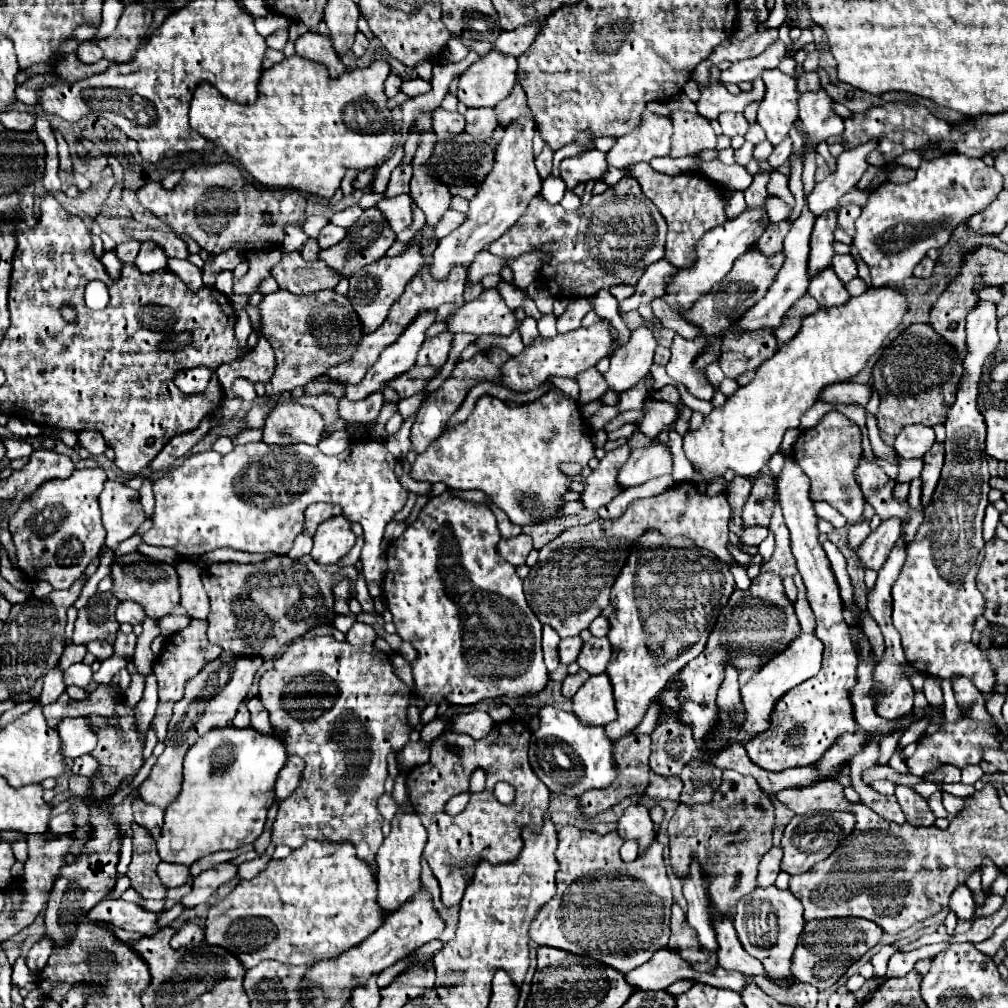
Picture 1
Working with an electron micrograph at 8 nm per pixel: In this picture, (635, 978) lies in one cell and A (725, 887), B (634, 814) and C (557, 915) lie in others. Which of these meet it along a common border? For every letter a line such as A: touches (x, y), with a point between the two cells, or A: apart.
A: apart
B: apart
C: touches (647, 960)

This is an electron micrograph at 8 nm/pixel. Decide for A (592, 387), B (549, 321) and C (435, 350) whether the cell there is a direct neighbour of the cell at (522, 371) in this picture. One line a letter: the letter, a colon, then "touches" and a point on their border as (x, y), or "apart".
A: touches (584, 371)
B: touches (548, 337)
C: apart

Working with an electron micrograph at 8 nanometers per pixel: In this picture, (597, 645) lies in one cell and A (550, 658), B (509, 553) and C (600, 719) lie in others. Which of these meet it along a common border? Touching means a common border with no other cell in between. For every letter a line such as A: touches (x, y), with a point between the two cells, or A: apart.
A: apart
B: apart
C: touches (598, 674)

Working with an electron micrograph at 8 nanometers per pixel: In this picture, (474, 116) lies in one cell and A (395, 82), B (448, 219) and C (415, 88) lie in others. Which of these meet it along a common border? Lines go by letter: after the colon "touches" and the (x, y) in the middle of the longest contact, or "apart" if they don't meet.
A: apart
B: apart
C: apart

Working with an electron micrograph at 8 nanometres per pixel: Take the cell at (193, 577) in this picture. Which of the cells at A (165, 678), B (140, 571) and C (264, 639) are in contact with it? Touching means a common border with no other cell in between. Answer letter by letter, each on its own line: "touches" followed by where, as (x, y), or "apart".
A: touches (198, 619)
B: touches (179, 583)
C: touches (205, 592)

